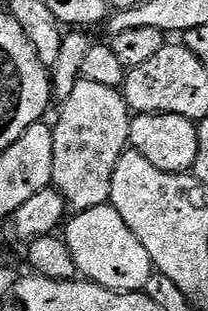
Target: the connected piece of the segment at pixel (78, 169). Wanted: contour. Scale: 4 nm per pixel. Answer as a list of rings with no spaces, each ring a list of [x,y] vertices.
[[[82,78],[62,104],[65,105],[57,116],[57,124],[52,125],[55,142],[52,187],[63,194],[74,213],[86,212],[109,204],[115,166],[119,166],[119,158],[130,147],[129,103],[118,89]]]

